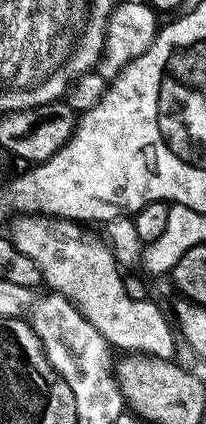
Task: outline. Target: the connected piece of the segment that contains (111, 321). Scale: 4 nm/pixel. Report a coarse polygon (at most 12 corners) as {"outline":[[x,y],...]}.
{"outline":[[82,237],[44,281],[113,348],[172,359],[154,300],[128,296],[105,238]]}

